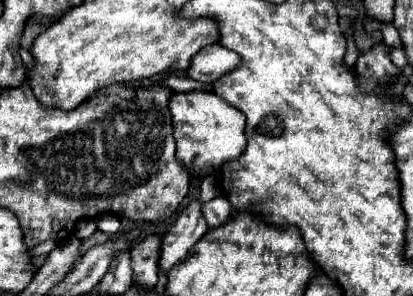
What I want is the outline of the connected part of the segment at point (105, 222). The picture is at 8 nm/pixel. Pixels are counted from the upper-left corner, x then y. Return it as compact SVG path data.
M101 214L101 216L95 218L95 224L97 224L97 228L101 232L111 236L111 234L115 234L121 228L121 218L115 216L115 214Z

